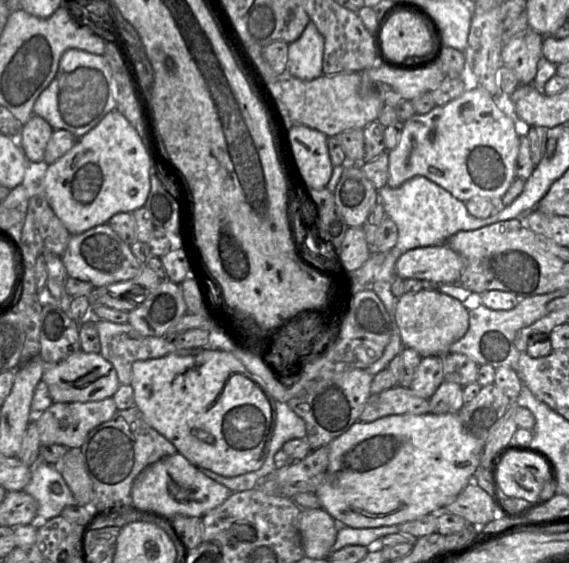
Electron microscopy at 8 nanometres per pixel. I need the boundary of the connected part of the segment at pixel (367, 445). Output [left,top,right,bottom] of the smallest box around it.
[315,413,484,528]

